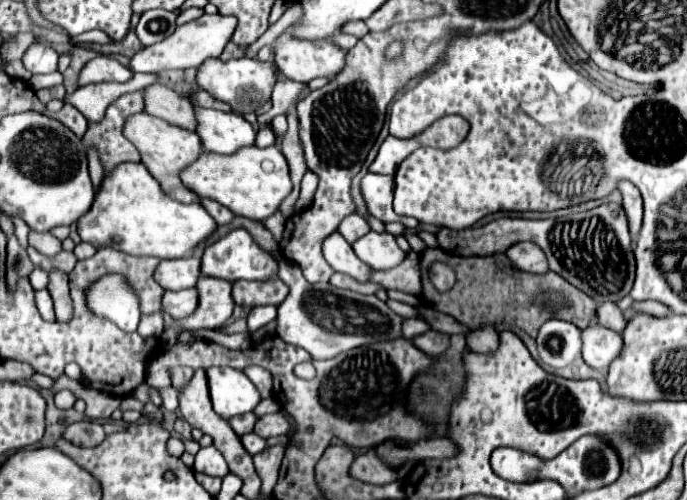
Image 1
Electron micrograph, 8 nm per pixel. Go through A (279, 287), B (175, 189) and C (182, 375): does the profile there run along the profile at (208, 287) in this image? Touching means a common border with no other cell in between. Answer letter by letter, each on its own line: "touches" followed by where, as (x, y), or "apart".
A: touches (231, 293)
B: apart
C: apart

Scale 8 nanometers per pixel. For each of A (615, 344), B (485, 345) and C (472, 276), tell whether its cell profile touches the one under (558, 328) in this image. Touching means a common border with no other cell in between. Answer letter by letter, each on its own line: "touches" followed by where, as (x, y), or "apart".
A: touches (581, 337)
B: apart
C: touches (562, 320)

